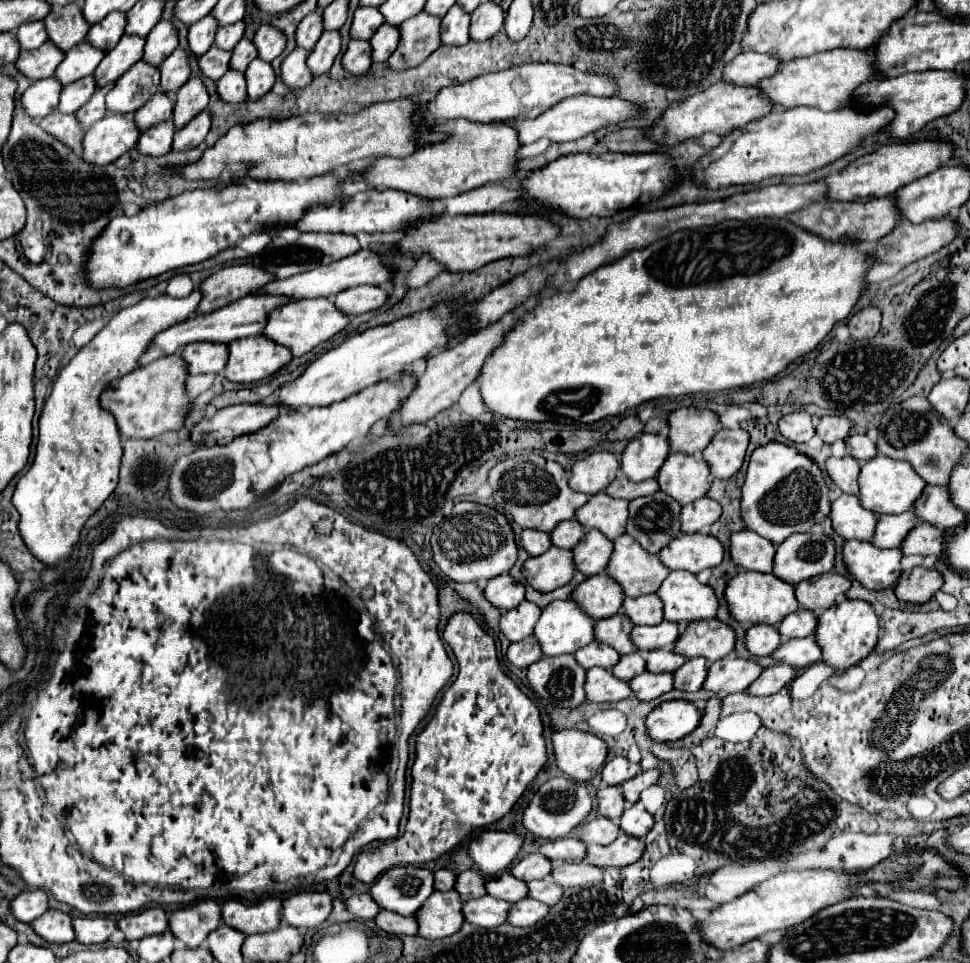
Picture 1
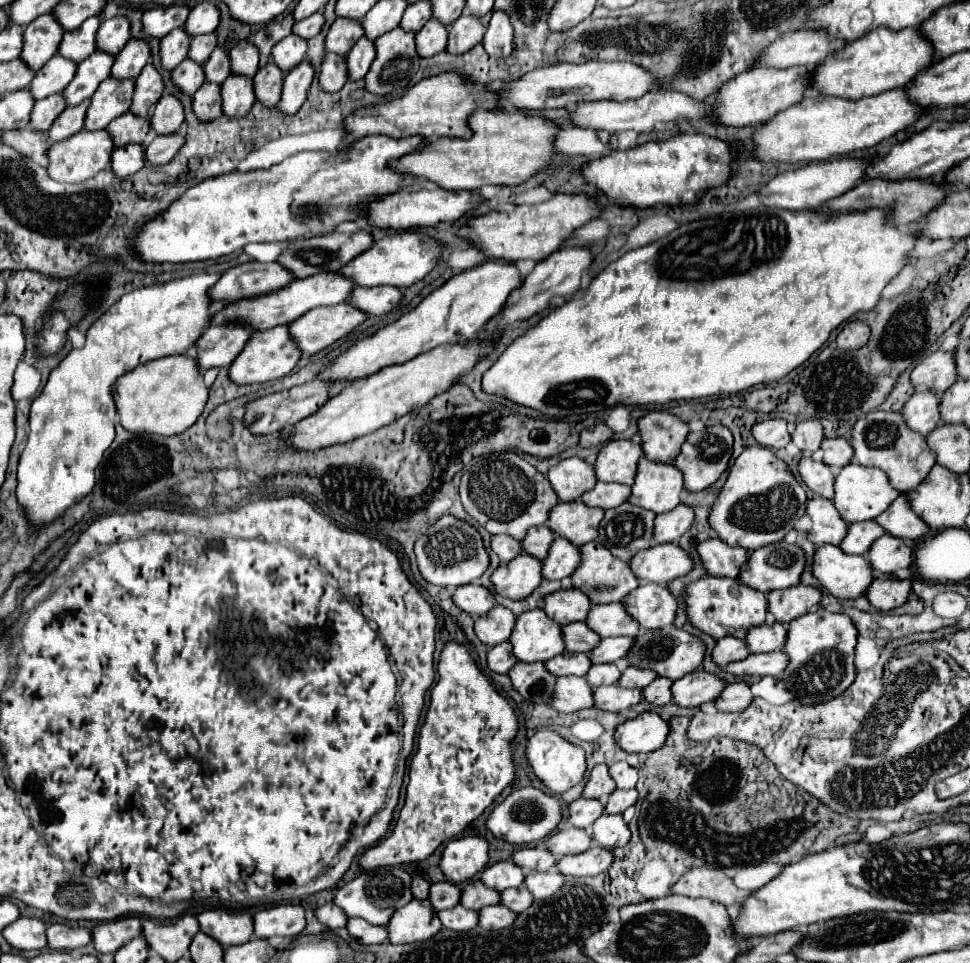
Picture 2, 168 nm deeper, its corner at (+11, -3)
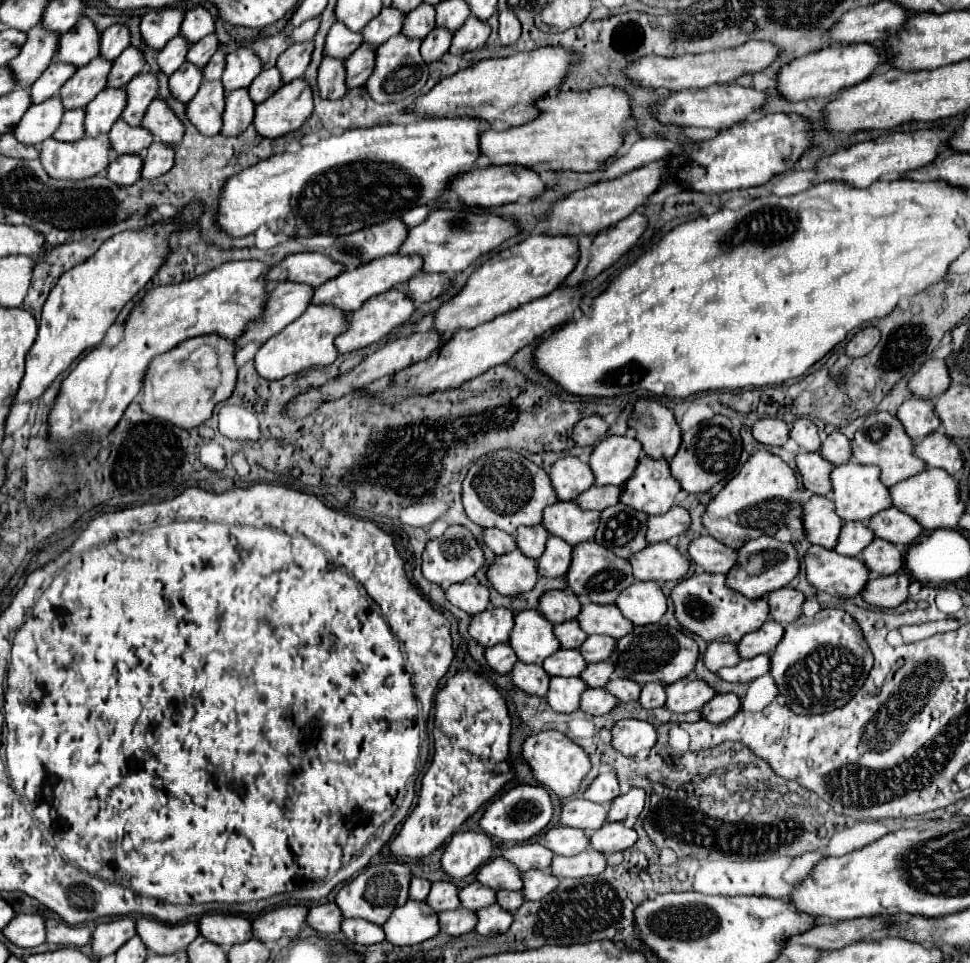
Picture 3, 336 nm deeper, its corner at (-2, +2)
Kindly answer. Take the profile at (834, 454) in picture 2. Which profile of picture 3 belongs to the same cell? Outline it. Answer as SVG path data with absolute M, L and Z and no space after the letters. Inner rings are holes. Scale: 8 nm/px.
M833 431L821 443L821 455L823 455L823 459L827 459L835 467L843 465L851 459L851 443L841 431Z

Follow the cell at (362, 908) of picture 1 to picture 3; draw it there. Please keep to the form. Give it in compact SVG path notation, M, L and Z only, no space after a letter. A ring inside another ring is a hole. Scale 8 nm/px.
M331 901L331 903L321 903L321 905L313 905L309 909L309 915L307 915L307 925L317 931L317 933L323 933L323 935L333 935L333 933L339 933L339 927L341 927L341 911L339 907Z

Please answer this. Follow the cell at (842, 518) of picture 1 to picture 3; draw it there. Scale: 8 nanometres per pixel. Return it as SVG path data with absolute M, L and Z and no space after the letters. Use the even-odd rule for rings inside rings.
M813 495L807 503L803 503L803 529L811 545L833 549L841 525L843 521L835 513L833 503L827 497Z

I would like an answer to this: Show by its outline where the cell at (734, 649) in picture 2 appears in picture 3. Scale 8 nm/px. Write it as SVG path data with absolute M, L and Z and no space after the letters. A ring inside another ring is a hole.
M709 643L707 651L703 653L703 663L709 671L719 671L721 667L733 667L739 663L737 645L733 643Z

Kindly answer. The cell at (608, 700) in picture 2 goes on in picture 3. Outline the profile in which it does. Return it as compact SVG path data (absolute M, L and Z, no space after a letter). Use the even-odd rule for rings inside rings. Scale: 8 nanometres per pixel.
M585 689L581 695L579 709L589 715L605 715L615 705L619 705L619 701L611 693L607 693L605 689Z

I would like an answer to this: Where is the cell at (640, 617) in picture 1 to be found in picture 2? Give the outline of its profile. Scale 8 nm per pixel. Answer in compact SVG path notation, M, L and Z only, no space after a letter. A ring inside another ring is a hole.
M622 602L594 604L586 618L586 624L602 638L606 638L606 636L636 636L640 630L640 624L636 624L636 620L632 620L632 616L628 616L628 612L624 612Z

